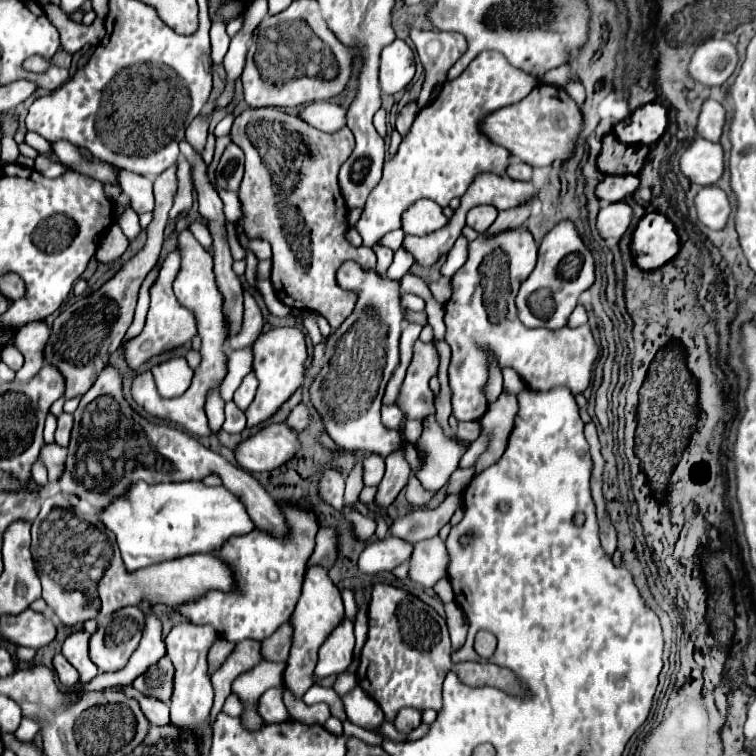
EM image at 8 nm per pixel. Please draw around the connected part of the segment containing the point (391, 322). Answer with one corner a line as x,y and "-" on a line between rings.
345,261
337,271
337,283
345,291
353,291
357,301
353,313
331,333
331,337
323,337
321,331
307,331
313,345
325,343
327,363
309,387
309,403
321,417
331,439
339,443
345,439
363,439
363,447
369,449
369,453
381,453
383,457
405,449
405,459
415,475
421,469
415,447
409,441
401,441
403,437
397,431
389,431
381,425
383,391
399,365
399,335
403,321
399,281
379,275
375,269
363,269
355,261

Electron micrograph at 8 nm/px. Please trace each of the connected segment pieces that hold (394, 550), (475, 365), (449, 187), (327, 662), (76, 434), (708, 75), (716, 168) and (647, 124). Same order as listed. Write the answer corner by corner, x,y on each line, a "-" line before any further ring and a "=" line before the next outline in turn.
389,535
383,541
369,543
359,555
359,571
367,575
375,575
381,571
393,571
397,565
405,563
411,557
413,545
=
525,227
507,229
497,235
479,235
469,243
469,257
465,265
453,275
453,295
445,303
445,341
451,347
451,363
449,363
449,387
451,387
451,407
453,417
457,421
475,421
487,411
487,399
483,395
483,385
487,383
487,351
491,351
499,359
499,367
513,367
527,387
535,391
545,391
553,387
569,387
573,395
583,393
591,381
591,369
599,355
599,347
593,341
589,325
581,325
577,329
561,327
557,331
549,329
529,329
521,325
515,309
515,295
525,281
525,275
533,271
537,263
537,243
533,235
=
479,53
457,81
443,83
437,99
427,109
419,111
409,135
403,137
397,155
385,161
383,177
369,193
363,215
355,225
363,237
363,245
377,253
377,265
391,265
393,255
379,241
389,231
399,229
401,213
411,201
427,197
441,207
447,207
453,197
465,193
477,173
493,171
505,175
509,151
483,137
477,125
491,111
521,101
535,85
535,77
529,77
529,73
523,73
521,69
513,69
499,53
=
345,619
321,645
319,663
315,667
315,677
325,679
331,675
341,675
351,663
353,645
355,645
353,623
=
109,365
103,369
95,385
81,397
73,413
75,423
67,445
65,469
59,477
61,493
75,493
101,511
109,501
117,499
137,481
169,483
169,481
201,481
207,475
219,475
225,489
231,489
245,505
251,521
277,537
287,533
277,501
243,469
231,465
215,451
203,447
197,439
167,425
153,425
139,417
121,393
121,375
=
709,39
695,49
687,65
687,71
693,81
707,87
715,87
723,85
731,77
735,67
737,67
735,45
725,39
=
695,137
679,161
681,173
697,185
713,185
723,175
723,149
719,143
=
661,103
637,107
627,119
617,123
611,133
627,145
653,145
667,129
667,109

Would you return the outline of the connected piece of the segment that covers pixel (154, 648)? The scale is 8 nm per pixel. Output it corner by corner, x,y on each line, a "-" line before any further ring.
141,603
141,609
147,617
147,625
143,631
143,639
137,647
137,651
131,655
129,663
113,673
101,673
91,683
81,687
81,691
101,691
115,685
129,685
139,675
143,675
151,665
157,665
159,659
165,655
165,643
161,635
161,623
159,619
149,611
149,603

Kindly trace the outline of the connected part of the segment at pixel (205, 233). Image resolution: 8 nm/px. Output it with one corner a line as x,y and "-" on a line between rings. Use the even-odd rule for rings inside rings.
191,221
191,223
189,223
189,231
193,233
193,237
195,237
203,247
209,247
209,245
213,243
211,233
209,233
209,229
207,229
207,223
203,223
203,221

